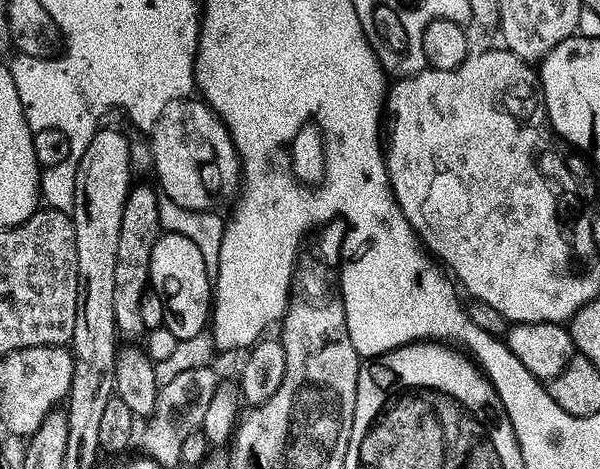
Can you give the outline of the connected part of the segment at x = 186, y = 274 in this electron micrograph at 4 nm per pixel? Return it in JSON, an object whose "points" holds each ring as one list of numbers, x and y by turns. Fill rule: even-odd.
{"points":[[161,233,154,244,150,272,151,289,164,301,164,326,173,334,173,339,185,342,205,333,214,301,214,282,198,244,181,234]]}

